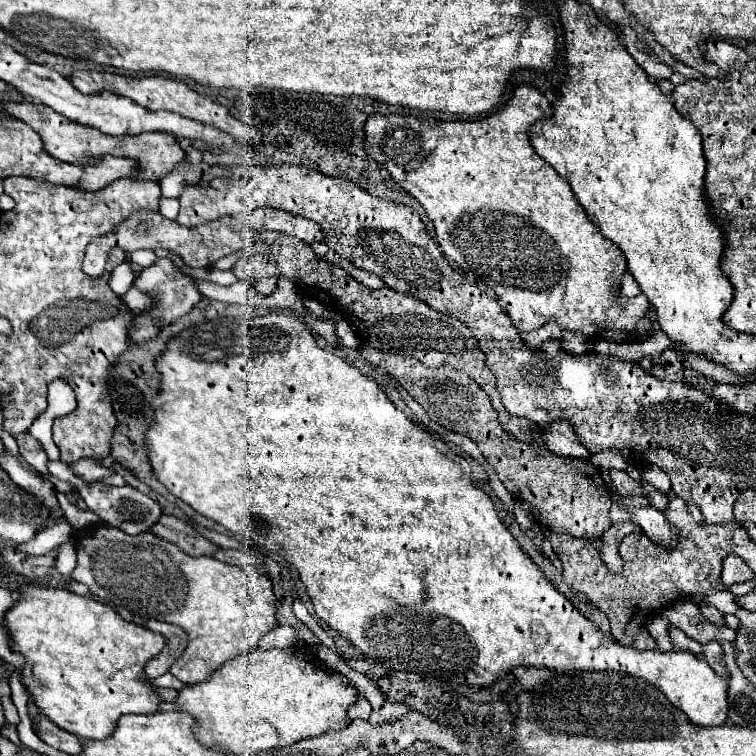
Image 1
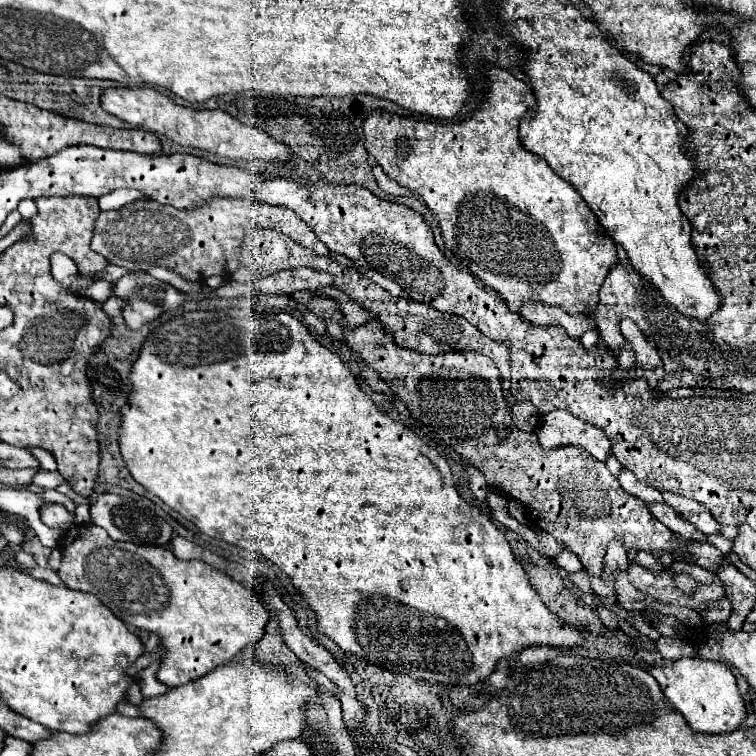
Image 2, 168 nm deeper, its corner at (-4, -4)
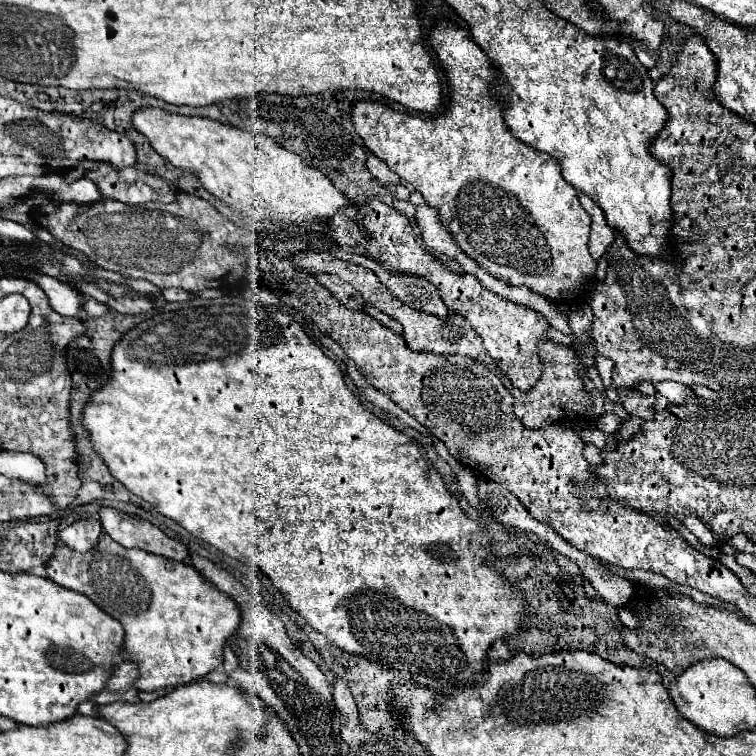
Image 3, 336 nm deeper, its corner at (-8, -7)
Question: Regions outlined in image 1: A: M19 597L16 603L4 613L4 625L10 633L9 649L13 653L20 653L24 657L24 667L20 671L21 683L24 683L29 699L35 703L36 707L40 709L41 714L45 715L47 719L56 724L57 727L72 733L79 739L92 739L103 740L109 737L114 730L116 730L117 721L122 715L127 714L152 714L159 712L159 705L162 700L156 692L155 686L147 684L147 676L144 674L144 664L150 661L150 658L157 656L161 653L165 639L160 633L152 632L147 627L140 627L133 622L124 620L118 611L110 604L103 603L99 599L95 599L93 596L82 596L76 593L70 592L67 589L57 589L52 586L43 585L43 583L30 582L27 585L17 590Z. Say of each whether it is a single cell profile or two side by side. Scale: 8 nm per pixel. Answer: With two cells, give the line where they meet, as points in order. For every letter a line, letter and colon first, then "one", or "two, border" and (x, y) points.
A: one

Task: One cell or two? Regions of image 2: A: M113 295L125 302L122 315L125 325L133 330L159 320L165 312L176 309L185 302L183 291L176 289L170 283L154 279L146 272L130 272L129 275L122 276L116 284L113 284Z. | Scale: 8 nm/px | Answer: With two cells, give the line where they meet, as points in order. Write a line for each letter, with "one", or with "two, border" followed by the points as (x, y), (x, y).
A: one

